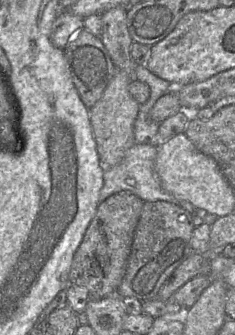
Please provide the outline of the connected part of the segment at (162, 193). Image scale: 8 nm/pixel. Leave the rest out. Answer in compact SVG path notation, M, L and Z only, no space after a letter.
M134 144L123 160L111 167L103 165L103 187L98 202L110 195L129 191L144 202L166 201L178 205L174 195L167 192L155 170L157 147L148 144Z

